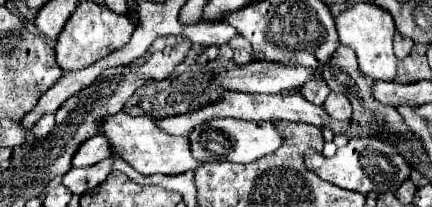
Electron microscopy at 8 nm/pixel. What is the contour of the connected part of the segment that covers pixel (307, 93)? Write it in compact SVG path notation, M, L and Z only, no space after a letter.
M309 80L309 82L311 84L305 84L305 88L301 88L301 94L305 100L321 106L329 94L329 86L323 80Z

